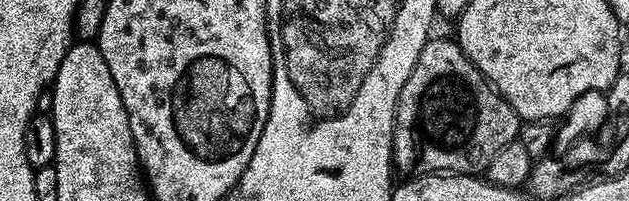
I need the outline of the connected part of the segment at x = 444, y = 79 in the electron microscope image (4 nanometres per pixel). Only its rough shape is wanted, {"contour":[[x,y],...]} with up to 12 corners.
{"contour":[[429,37],[398,96],[392,164],[475,175],[522,119]]}

